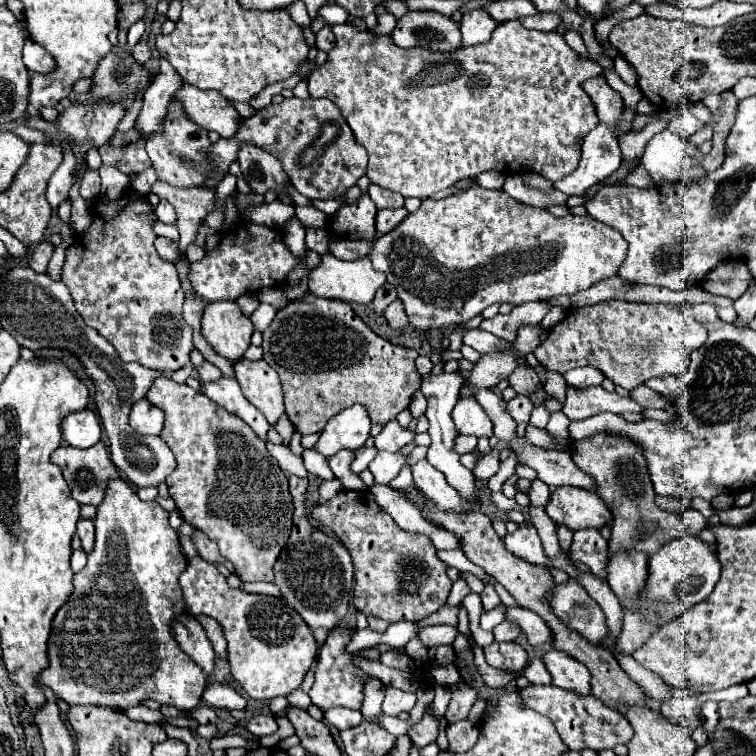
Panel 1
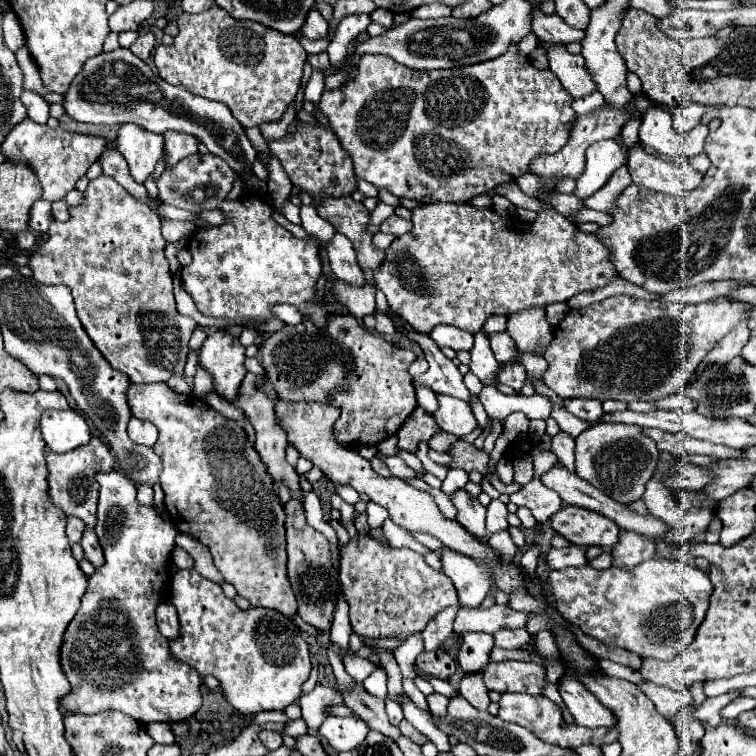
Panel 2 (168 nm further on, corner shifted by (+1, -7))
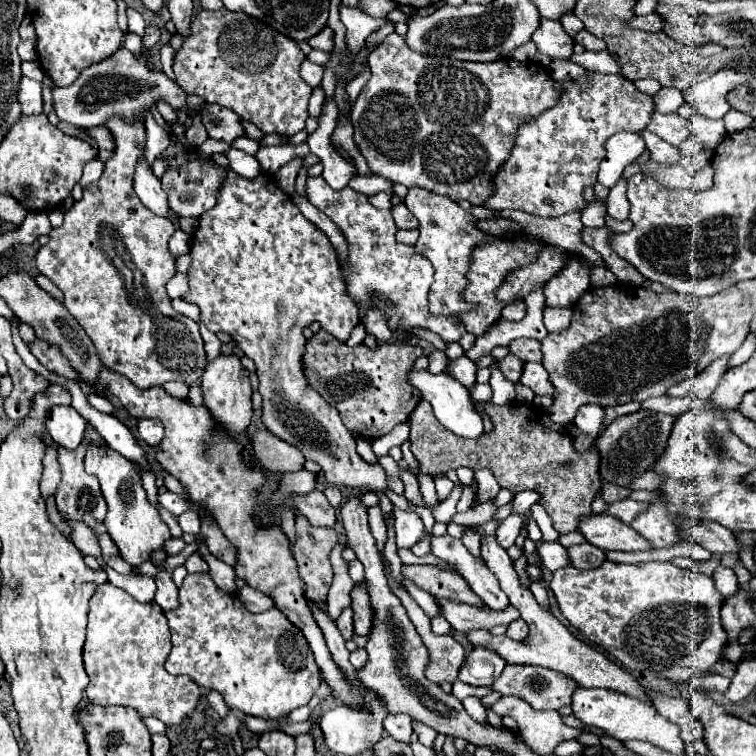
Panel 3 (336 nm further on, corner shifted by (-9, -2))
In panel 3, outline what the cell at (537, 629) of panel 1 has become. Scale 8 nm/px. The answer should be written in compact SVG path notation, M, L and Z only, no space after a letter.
M436 599L440 607L440 615L446 617L446 621L456 629L456 631L468 631L468 629L492 629L496 625L508 625L516 619L520 619L516 607L508 607L502 613L480 609L480 607L470 607L458 601L450 599Z

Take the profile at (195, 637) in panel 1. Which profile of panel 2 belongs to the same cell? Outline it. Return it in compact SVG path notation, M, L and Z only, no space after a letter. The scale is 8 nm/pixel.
M170 602L160 604L156 608L156 620L158 620L158 630L166 640L178 640L180 638L180 622L176 616L176 608L172 608Z

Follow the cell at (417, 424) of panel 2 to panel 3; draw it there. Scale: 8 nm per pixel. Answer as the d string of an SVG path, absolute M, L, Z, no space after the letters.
M420 401L410 415L410 451L418 461L418 471L436 477L458 467L470 467L472 471L488 467L502 489L508 489L510 493L526 489L536 491L540 495L538 505L546 509L560 535L576 531L580 521L592 515L592 501L602 489L598 447L590 445L586 453L578 453L568 429L554 423L550 413L534 403L512 401L498 407L488 401L482 403L482 413L490 417L494 429L480 439L464 439L442 427L434 417L430 403Z

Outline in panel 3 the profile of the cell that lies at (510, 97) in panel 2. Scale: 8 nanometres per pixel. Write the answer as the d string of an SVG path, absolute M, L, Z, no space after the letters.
M398 33L388 35L370 55L372 75L352 107L354 141L368 161L372 173L382 175L406 187L424 187L452 201L470 201L482 205L490 191L494 171L510 157L514 135L522 119L530 119L558 103L558 91L546 67L538 63L518 63L510 57L492 63L458 61L450 57L422 55L406 45Z

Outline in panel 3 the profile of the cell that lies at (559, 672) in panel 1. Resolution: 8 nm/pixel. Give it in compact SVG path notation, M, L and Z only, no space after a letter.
M578 687L574 697L572 697L572 709L574 715L596 729L602 729L606 735L618 739L620 743L626 743L630 739L640 739L640 741L648 741L656 747L662 747L674 755L682 755L686 751L682 737L680 737L680 727L670 723L668 719L664 719L654 705L640 701L632 695L624 695L618 691L610 691L610 689L582 689Z

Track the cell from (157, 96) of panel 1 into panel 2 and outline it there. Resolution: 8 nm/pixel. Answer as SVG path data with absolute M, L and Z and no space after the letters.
M122 124L118 130L118 152L126 158L130 174L144 182L156 168L164 150L164 136L148 132L138 124Z

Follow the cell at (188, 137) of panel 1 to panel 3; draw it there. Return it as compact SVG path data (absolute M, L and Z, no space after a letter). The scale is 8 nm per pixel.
M208 139L204 145L200 145L200 151L204 151L206 155L214 155L214 153L226 153L230 149L230 145L222 143L222 141L214 141L214 139Z

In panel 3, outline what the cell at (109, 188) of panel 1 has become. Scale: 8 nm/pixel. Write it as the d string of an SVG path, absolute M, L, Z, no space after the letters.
M90 161L90 163L86 163L84 175L82 175L82 179L80 179L80 185L86 187L86 185L94 183L94 181L102 175L102 171L104 171L104 163L102 163L102 161Z

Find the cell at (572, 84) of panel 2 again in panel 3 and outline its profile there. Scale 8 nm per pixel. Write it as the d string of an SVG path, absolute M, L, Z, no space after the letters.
M540 19L540 27L534 31L532 41L536 43L538 51L544 55L550 55L554 59L570 59L572 57L574 41L562 29L560 21Z

